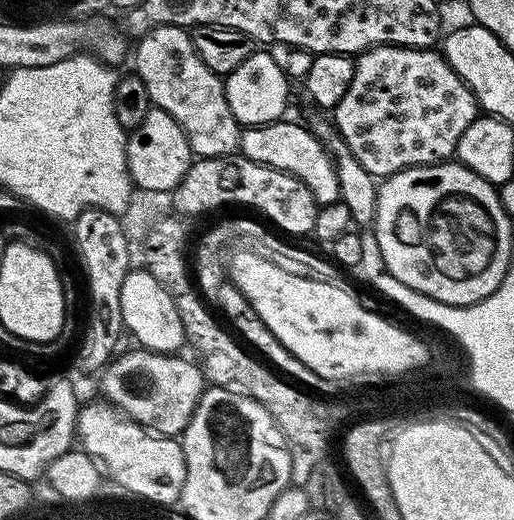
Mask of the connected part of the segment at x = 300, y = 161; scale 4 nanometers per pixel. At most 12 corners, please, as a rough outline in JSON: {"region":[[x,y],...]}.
{"region":[[305,125],[247,126],[241,157],[300,179],[319,207],[339,201],[338,169]]}

